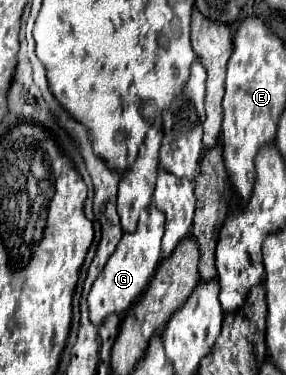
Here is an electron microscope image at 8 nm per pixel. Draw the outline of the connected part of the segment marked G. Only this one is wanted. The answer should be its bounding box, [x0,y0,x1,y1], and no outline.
[89,206,163,324]

